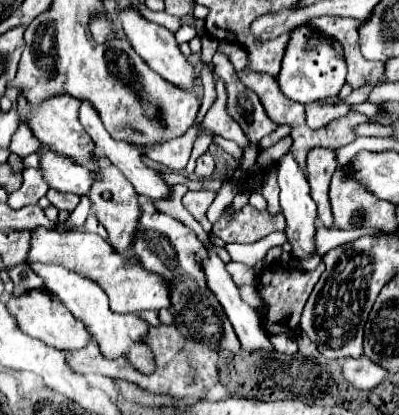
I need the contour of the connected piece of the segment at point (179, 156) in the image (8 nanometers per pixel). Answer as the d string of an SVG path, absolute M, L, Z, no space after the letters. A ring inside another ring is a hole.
M193 123L181 137L165 141L161 147L149 149L145 155L149 159L153 159L153 161L163 159L165 167L177 167L177 169L185 167L187 159L191 155L191 147L193 147L193 143L195 143L195 139L199 137L201 131L203 131L203 125L201 123Z

